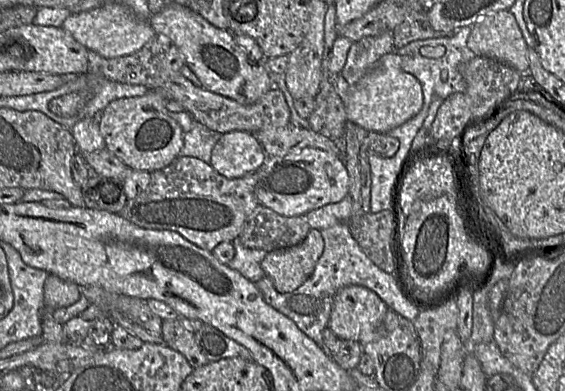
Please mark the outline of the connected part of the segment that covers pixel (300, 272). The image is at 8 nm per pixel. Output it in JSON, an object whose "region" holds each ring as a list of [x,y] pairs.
{"region":[[[310,229],[299,244],[268,252],[261,268],[280,293],[298,289],[312,275],[324,250],[321,231]]]}

